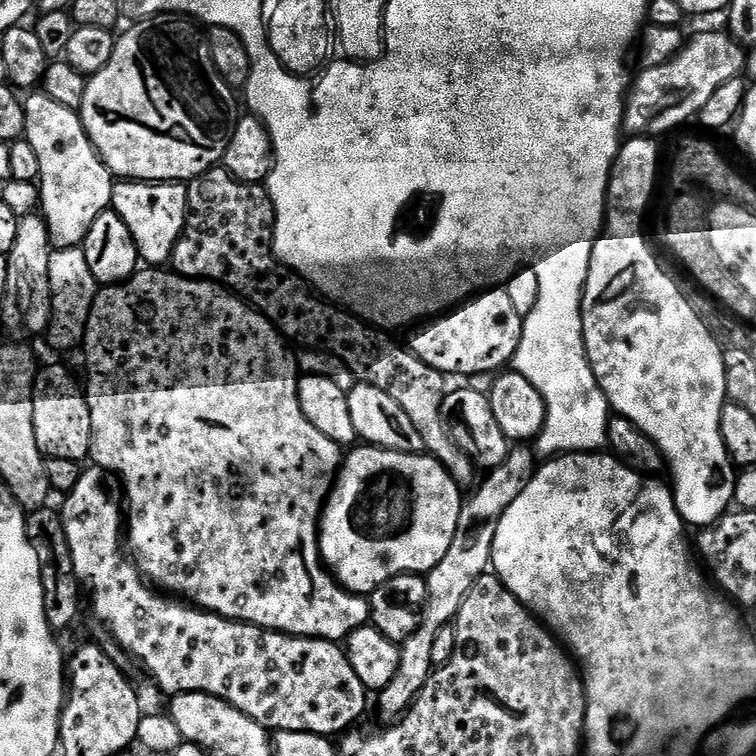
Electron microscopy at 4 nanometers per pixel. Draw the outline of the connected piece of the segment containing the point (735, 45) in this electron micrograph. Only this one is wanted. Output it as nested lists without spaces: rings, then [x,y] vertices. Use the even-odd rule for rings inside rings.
[[[727,31],[700,32],[696,37],[689,39],[672,60],[662,60],[653,63],[653,68],[648,68],[640,77],[633,79],[630,91],[624,106],[623,131],[628,134],[648,134],[651,128],[664,132],[683,120],[699,117],[700,111],[714,95],[714,90],[728,82],[730,78],[741,75],[746,68],[746,53],[744,47]]]

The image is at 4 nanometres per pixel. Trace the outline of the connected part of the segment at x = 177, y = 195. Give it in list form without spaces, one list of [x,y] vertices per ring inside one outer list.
[[[120,180],[112,186],[111,211],[126,222],[141,261],[148,266],[164,266],[171,261],[174,246],[186,226],[188,184],[174,180]]]

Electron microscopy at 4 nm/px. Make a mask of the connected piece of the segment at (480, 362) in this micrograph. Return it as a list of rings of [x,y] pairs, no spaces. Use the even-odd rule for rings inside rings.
[[[507,287],[489,288],[489,292],[481,291],[417,327],[421,328],[410,339],[410,347],[426,366],[434,366],[434,370],[445,374],[468,376],[487,368],[499,369],[500,359],[511,361],[522,338],[524,317],[514,310]]]

